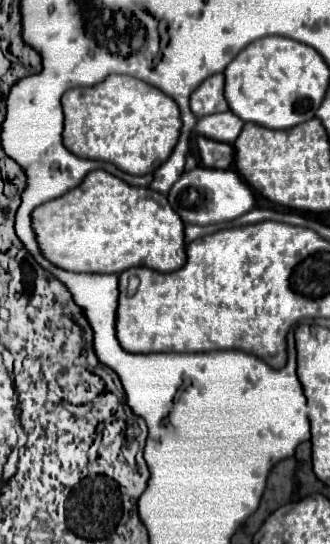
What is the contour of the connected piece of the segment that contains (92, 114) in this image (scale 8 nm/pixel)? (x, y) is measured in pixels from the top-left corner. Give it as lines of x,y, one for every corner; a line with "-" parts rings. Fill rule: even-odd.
110,74
104,82
96,86
66,90
62,96
62,110
62,142
72,154
76,154
78,158
110,162
118,170
124,170
132,176
144,176
154,172
164,160
168,160
168,152
172,152
172,146
176,146
176,140
180,136
180,112
176,102
170,96
164,96
164,92
160,92
158,88
152,88
150,84
140,82
132,76

